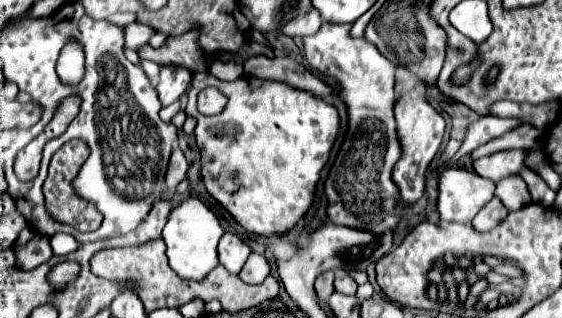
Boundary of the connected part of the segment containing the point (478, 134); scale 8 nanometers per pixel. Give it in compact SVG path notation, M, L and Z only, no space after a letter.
M494 116L480 118L478 122L470 124L470 128L464 136L464 146L461 146L460 150L443 166L457 163L463 156L470 154L470 150L474 150L474 148L486 144L488 140L492 140L504 132L510 132L522 124L524 124L524 120L520 120L520 118L494 118Z

